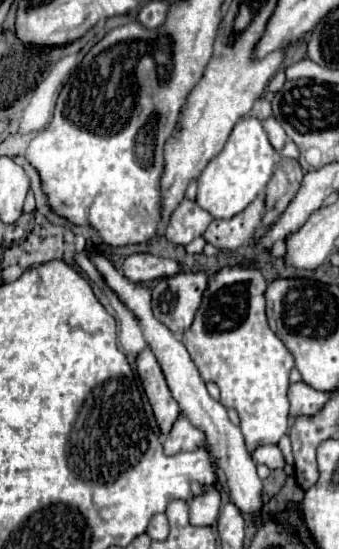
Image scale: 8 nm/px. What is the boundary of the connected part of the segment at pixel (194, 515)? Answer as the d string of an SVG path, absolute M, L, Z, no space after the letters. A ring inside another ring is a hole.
M213 486L205 494L195 496L189 502L189 518L193 526L213 526L219 516L219 506L221 506L221 496L219 490Z

